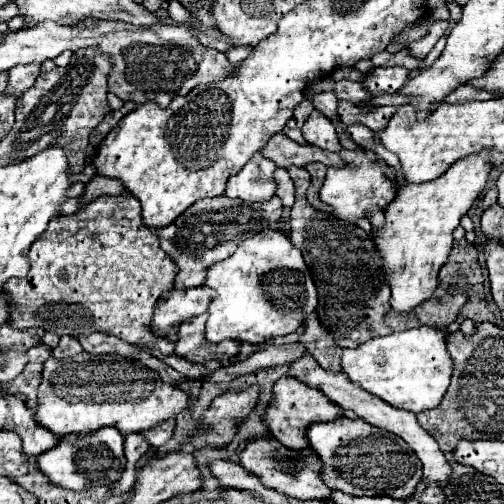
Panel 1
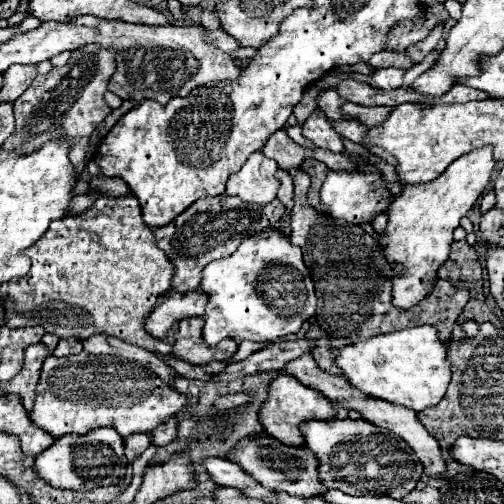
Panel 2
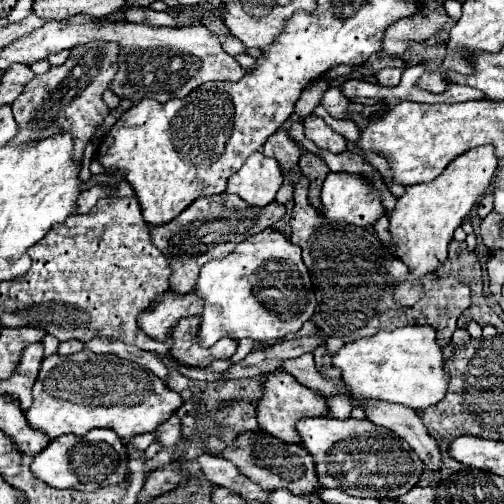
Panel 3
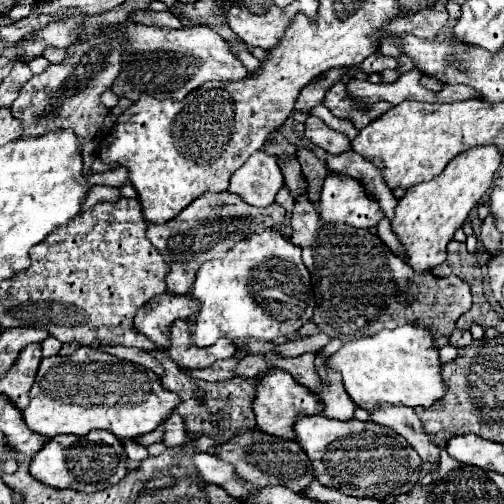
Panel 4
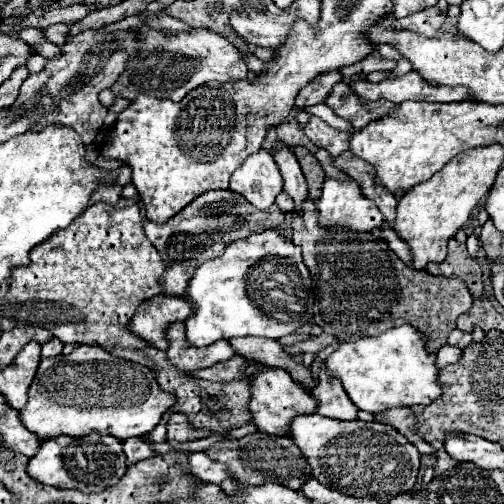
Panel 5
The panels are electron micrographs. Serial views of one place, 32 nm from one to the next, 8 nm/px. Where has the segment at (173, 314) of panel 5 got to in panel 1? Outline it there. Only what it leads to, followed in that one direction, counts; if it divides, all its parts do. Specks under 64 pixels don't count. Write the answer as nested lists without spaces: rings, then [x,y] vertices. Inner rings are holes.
[[[200,286],[200,288],[192,288],[188,292],[176,292],[170,290],[166,292],[166,298],[160,298],[156,304],[156,312],[152,316],[152,332],[156,336],[170,336],[172,330],[172,338],[180,326],[180,322],[192,318],[192,316],[200,316],[206,312],[208,302],[212,300],[214,292]]]

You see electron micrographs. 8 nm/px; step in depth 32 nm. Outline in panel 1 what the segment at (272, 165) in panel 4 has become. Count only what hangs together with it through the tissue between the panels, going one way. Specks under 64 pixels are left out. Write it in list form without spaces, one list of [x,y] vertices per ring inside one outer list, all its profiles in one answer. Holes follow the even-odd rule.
[[[260,152],[254,154],[236,176],[230,176],[226,196],[240,198],[244,202],[270,200],[276,194],[276,180],[272,176],[274,170],[276,164],[272,164],[272,160],[260,156]]]

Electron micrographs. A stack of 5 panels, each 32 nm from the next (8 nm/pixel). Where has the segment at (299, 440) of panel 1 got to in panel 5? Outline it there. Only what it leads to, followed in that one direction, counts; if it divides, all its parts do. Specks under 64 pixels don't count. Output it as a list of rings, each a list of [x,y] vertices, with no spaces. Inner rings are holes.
[[[262,368],[250,378],[250,412],[254,418],[254,424],[260,432],[276,434],[276,436],[288,436],[288,424],[294,416],[300,414],[314,414],[316,412],[316,400],[310,396],[306,388],[296,384],[292,376],[282,368]]]

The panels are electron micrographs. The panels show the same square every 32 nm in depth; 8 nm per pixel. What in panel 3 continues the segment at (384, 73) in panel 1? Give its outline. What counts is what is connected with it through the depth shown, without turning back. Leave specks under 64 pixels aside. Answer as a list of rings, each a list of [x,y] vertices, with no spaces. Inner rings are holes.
[[[386,68],[386,70],[380,70],[376,74],[376,80],[382,86],[394,86],[394,84],[400,82],[400,76],[402,76],[402,70],[400,68]]]

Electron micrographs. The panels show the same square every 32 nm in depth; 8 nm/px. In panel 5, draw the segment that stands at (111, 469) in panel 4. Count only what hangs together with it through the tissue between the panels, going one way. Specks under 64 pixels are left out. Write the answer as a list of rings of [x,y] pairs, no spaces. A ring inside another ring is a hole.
[[[88,434],[82,438],[56,436],[42,440],[40,450],[28,462],[28,476],[40,484],[56,488],[74,488],[80,492],[102,492],[114,486],[126,472],[128,462],[122,452],[122,442],[110,434]]]

